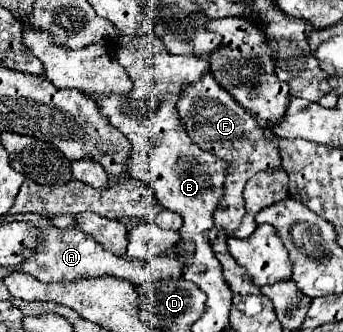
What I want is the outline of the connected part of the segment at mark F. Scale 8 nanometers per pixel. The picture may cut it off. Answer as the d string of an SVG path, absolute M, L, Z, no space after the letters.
M206 74L200 82L188 86L180 100L178 100L178 114L184 122L188 136L192 142L196 142L204 152L216 154L220 160L226 160L230 166L234 166L234 174L226 174L224 180L224 198L220 200L220 206L214 214L216 230L226 230L228 234L236 230L244 216L244 198L242 190L246 182L260 170L272 172L280 170L280 154L276 150L276 138L266 136L264 130L258 126L256 118L244 110L224 88L218 86L218 82L212 78L212 74Z

